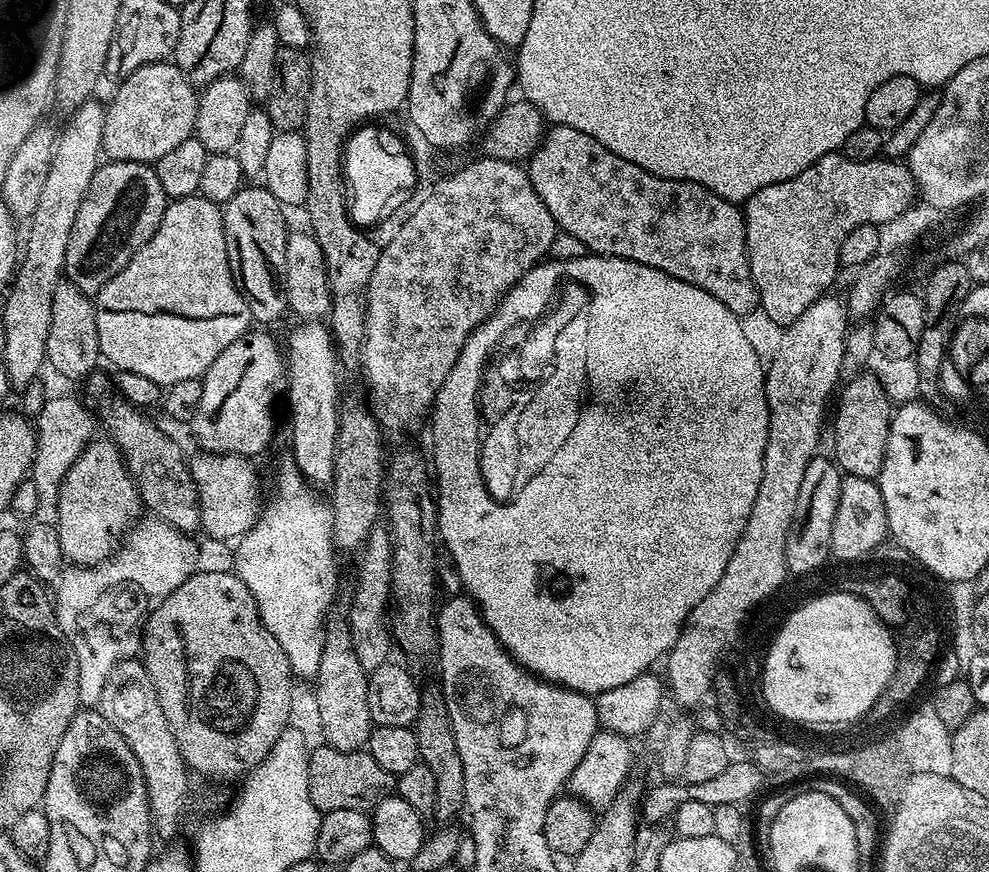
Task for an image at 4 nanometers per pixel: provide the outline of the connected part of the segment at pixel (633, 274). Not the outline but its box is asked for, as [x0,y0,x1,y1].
[436,254,768,694]

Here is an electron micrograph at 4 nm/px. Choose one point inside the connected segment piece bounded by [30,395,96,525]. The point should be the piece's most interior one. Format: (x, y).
(64, 429)

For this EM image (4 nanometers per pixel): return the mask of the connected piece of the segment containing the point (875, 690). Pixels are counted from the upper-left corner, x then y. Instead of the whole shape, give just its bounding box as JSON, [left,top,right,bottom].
[760,590,898,724]

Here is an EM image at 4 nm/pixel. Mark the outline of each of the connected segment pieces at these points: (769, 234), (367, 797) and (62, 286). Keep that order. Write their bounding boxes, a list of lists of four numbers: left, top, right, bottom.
[[742,152,917,326],[310,746,394,813],[46,280,100,380]]

